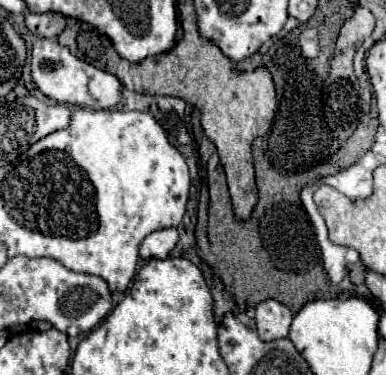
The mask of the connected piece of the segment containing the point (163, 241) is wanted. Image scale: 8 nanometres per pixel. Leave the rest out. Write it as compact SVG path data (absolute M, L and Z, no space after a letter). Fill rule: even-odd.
M165 228L149 234L139 248L141 258L167 258L177 244L177 228Z

